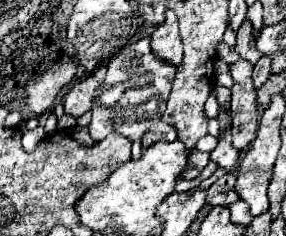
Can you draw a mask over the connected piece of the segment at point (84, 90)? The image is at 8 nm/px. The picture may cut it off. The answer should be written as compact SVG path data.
M101 70L81 78L65 96L65 114L71 114L75 118L83 116L91 108L91 102L95 98L95 88L101 84L101 80L103 80Z

